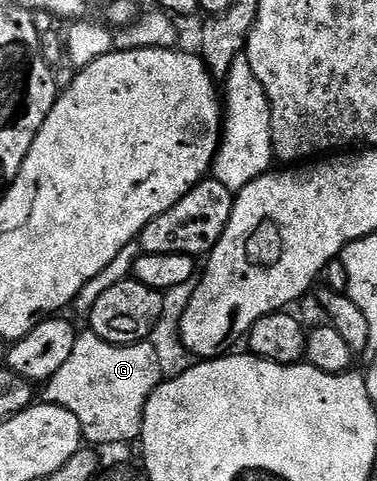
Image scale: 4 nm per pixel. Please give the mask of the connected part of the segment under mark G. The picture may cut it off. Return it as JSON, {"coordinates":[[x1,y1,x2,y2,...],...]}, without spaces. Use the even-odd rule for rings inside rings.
{"coordinates":[[92,331,80,334,72,349,67,363,55,371,55,375,44,386,44,400,71,411,79,419,84,440,90,446,125,445,128,441,136,442,141,436,143,415,147,407,147,399,157,390,163,380,161,374,161,357,153,346,152,340,140,341,134,345,116,345,99,339]]}

